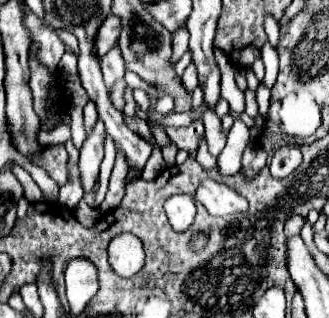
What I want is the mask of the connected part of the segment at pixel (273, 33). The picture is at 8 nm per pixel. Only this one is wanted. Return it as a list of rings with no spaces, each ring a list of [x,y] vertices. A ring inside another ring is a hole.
[[[267,16],[267,20],[265,20],[265,32],[269,36],[269,42],[273,46],[277,46],[277,40],[279,40],[279,24],[277,24],[277,20],[273,16]]]

